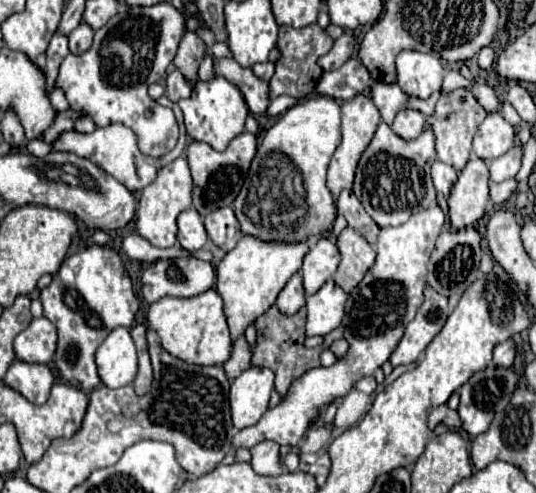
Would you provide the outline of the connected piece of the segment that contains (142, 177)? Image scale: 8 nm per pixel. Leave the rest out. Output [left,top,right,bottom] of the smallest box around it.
[51,96,187,192]

